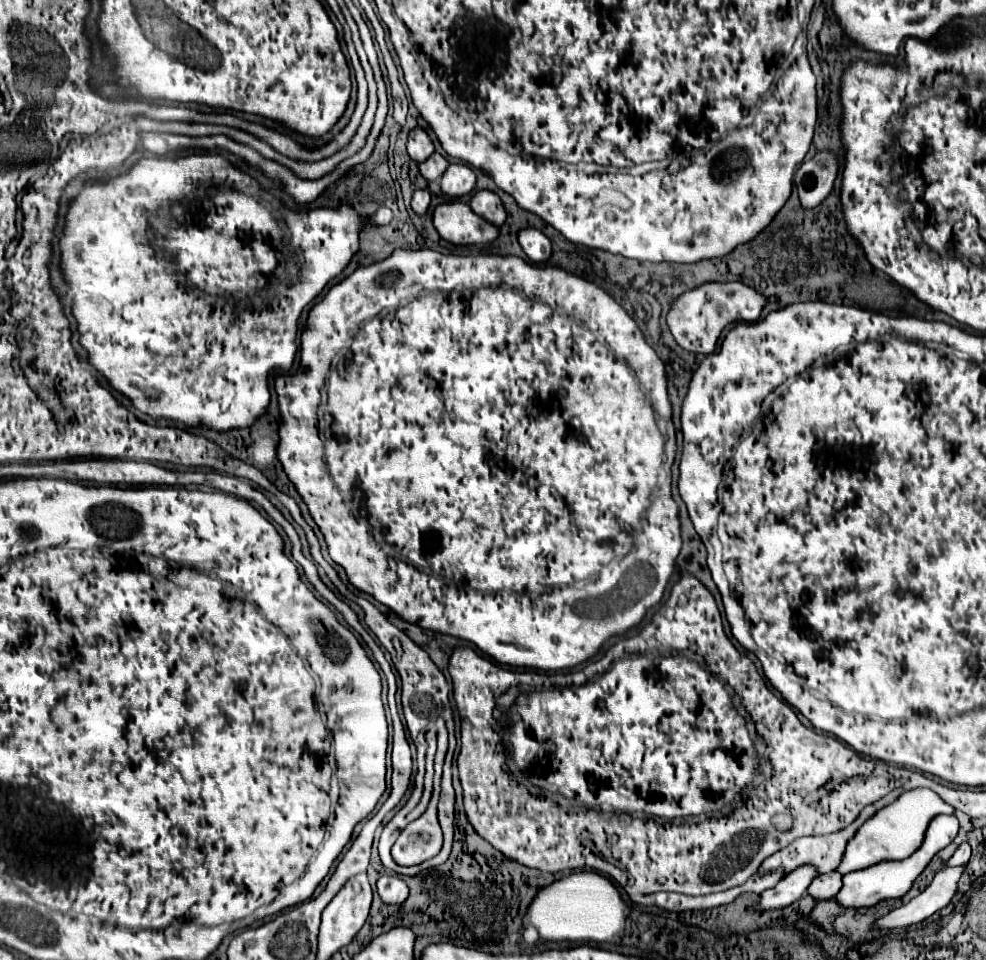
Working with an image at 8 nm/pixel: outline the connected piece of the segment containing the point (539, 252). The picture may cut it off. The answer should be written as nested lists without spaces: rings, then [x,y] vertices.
[[[521,229],[519,243],[533,263],[541,263],[551,255],[551,241],[537,229]]]

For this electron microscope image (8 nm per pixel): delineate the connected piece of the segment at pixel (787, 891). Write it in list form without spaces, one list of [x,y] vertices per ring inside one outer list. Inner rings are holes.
[[[813,865],[797,867],[797,871],[791,871],[789,875],[785,875],[785,879],[781,879],[773,889],[767,889],[761,893],[759,907],[761,909],[777,909],[777,907],[787,907],[787,905],[799,901],[807,893],[809,883],[817,875],[819,873]]]

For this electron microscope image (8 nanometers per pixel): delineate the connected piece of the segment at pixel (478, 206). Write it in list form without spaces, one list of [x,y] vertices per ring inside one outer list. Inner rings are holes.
[[[487,189],[477,191],[477,193],[471,197],[469,207],[471,207],[477,215],[481,215],[483,219],[487,219],[487,221],[491,221],[491,223],[495,223],[495,225],[499,225],[499,227],[505,223],[505,217],[507,217],[507,215],[505,215],[505,207],[503,207],[499,195],[493,193],[493,191],[487,191]]]

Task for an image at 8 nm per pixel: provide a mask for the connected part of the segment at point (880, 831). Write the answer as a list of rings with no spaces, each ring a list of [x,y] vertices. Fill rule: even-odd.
[[[931,789],[905,791],[903,795],[899,795],[897,801],[883,807],[881,811],[877,811],[871,819],[867,819],[863,823],[863,827],[857,831],[857,835],[847,843],[845,857],[843,857],[841,865],[837,867],[837,871],[845,875],[851,871],[867,869],[879,861],[899,861],[899,859],[909,857],[913,851],[917,851],[921,847],[929,821],[939,813],[953,815],[955,809],[949,803],[945,803]]]

